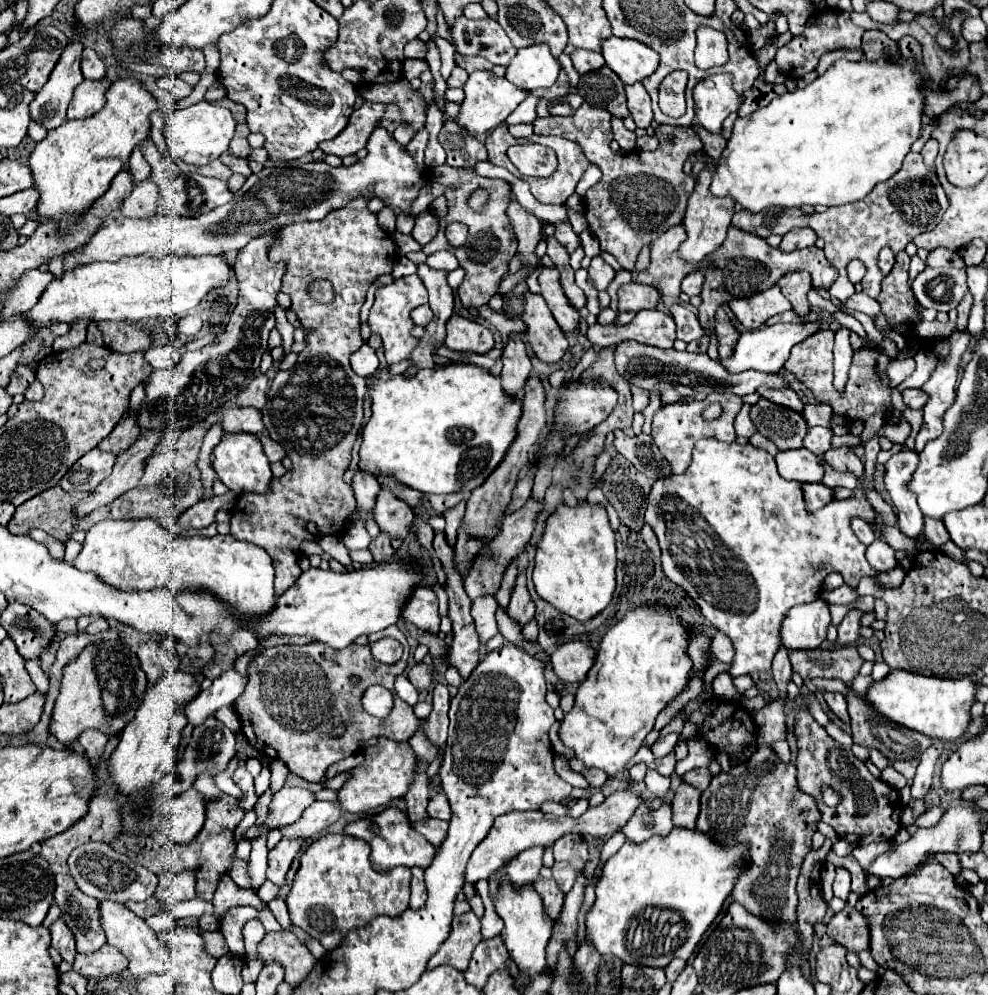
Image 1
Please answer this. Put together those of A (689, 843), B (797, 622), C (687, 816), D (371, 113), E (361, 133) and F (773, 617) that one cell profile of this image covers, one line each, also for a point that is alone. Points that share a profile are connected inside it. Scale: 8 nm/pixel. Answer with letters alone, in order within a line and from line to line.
A
B
C
D E
F

